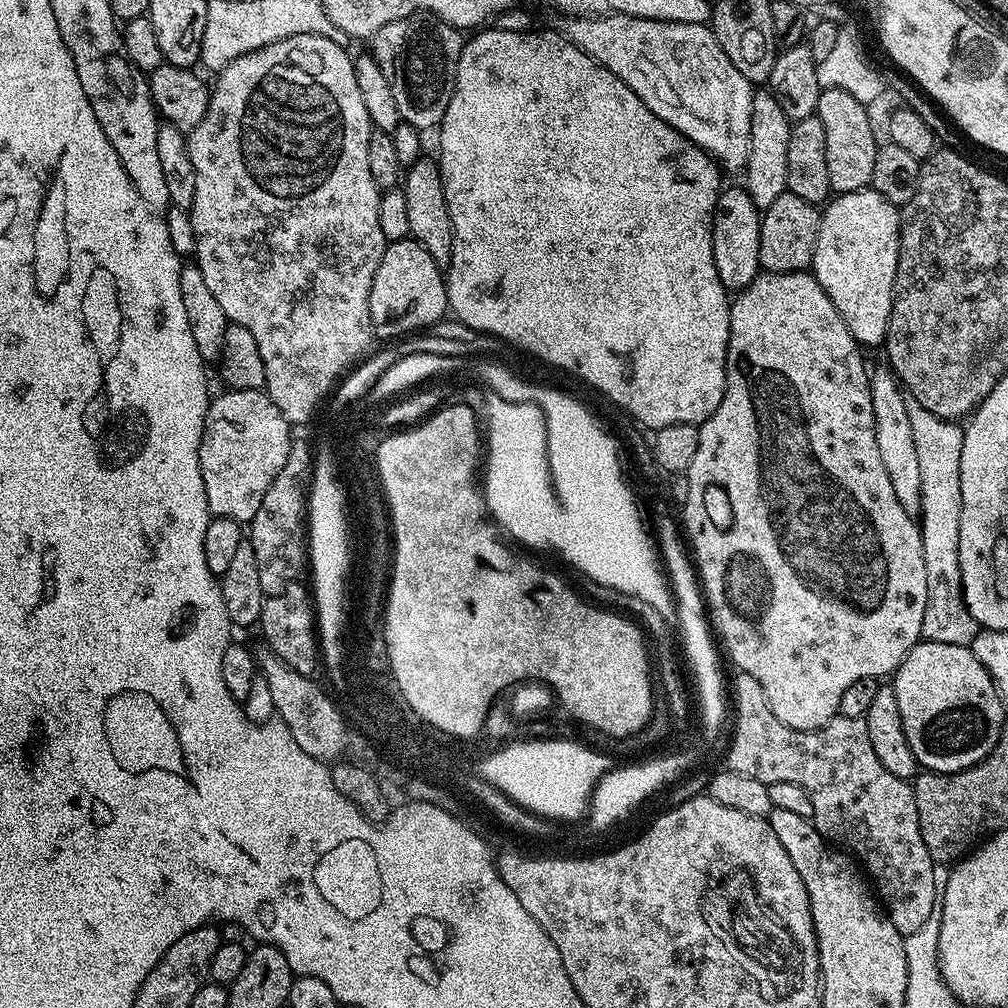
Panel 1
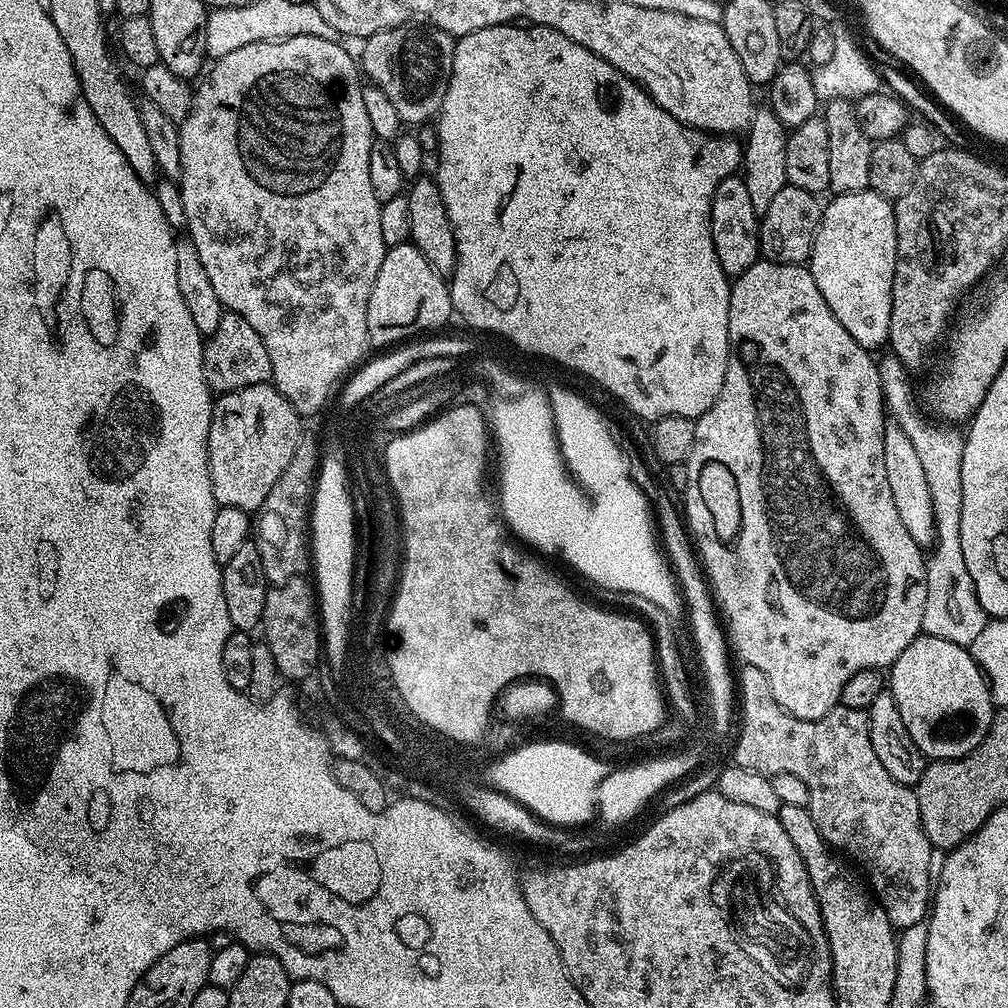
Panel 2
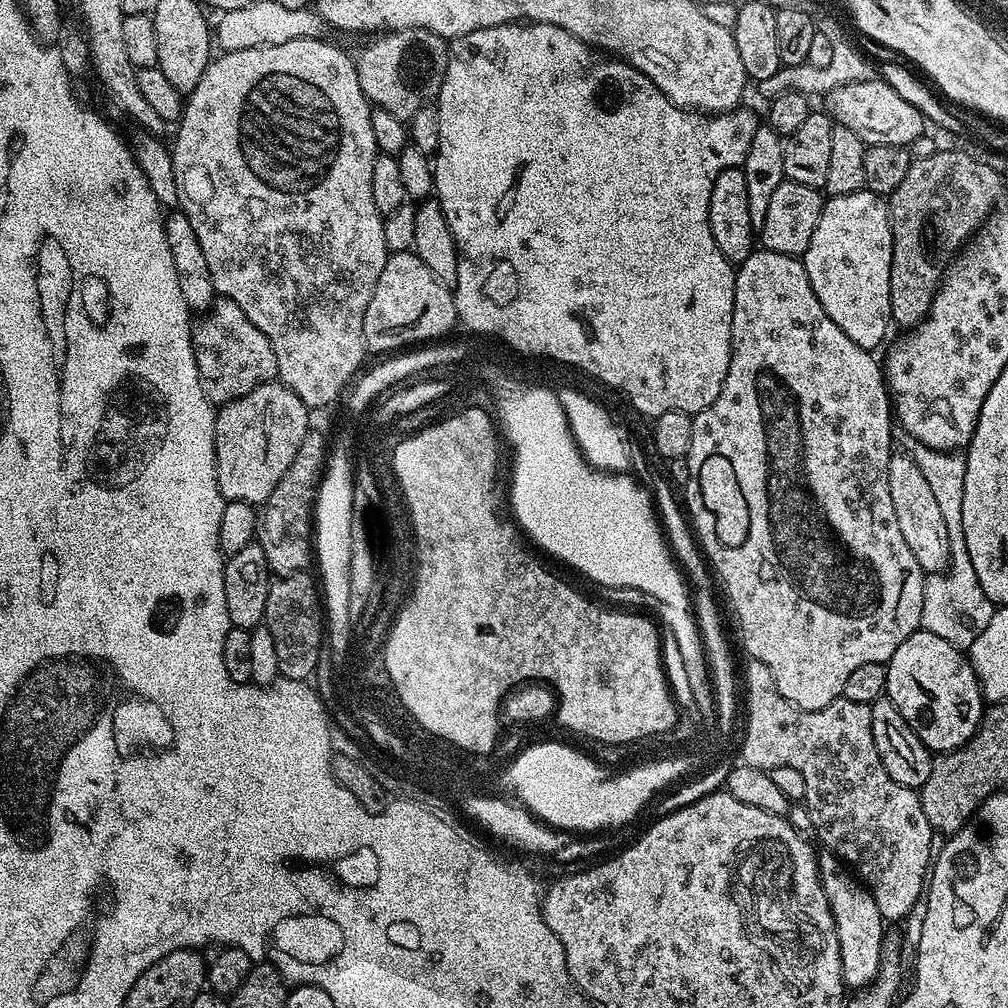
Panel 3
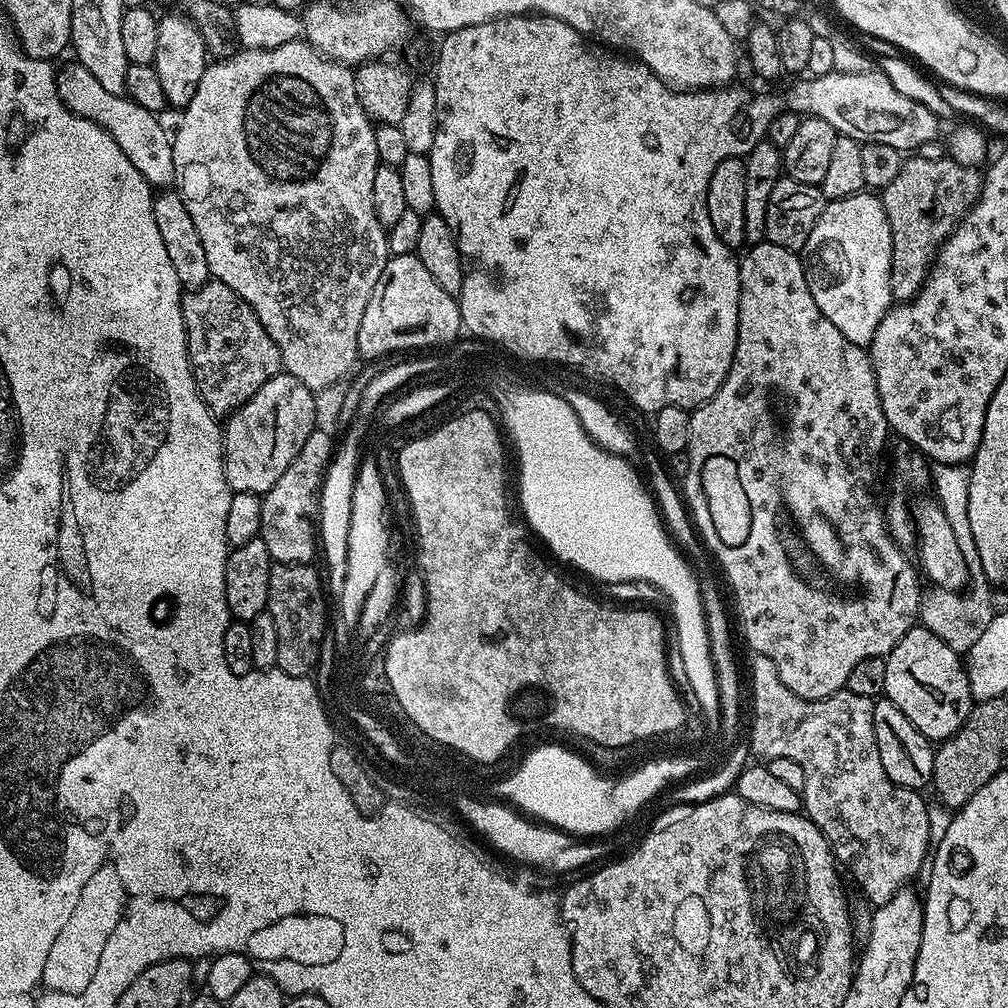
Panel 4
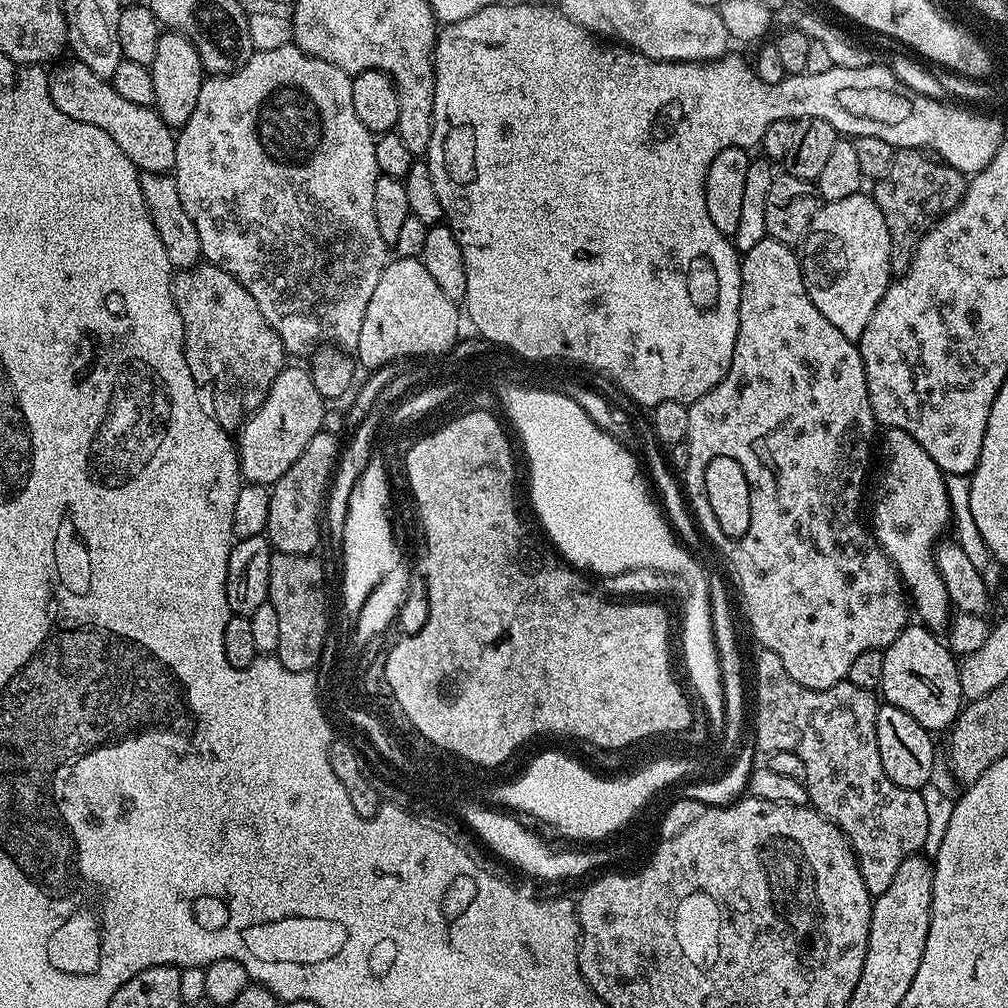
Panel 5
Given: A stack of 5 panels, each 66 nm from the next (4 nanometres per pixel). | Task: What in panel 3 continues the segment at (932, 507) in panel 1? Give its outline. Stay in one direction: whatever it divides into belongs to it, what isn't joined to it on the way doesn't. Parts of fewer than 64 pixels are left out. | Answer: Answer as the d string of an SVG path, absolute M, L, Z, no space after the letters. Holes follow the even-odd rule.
M909 439L907 451L918 462L918 470L926 477L942 518L946 522L946 534L950 538L950 558L947 572L933 575L931 586L924 589L922 602L922 618L920 628L930 634L938 634L950 642L950 646L961 650L971 649L974 638L990 626L994 606L982 594L982 586L978 582L978 574L974 574L974 562L970 562L970 554L966 550L966 538L962 534L962 493L966 490L966 459L959 451L943 452L934 450L930 446L920 444L919 441Z

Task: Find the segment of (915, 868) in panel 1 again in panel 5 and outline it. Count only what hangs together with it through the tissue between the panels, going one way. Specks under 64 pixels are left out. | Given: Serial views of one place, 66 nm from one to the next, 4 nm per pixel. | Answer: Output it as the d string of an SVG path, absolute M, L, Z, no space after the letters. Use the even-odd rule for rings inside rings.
M760 648L757 653L756 726L754 725L755 747L762 750L762 748L767 746L769 753L790 750L790 754L798 754L798 758L802 758L802 763L806 765L806 778L803 781L808 788L808 804L815 808L816 811L822 813L824 818L830 823L837 824L840 827L841 834L847 838L848 844L856 856L856 861L862 874L862 880L866 882L866 890L873 898L880 896L882 890L886 890L886 886L890 886L890 881L894 879L894 874L898 871L898 866L902 866L902 862L906 862L906 858L917 855L923 849L920 847L927 842L928 804L924 801L925 793L923 791L898 786L886 774L886 770L882 770L882 754L878 754L878 734L876 733L877 693L862 690L862 686L854 686L846 678L841 680L839 684L830 686L826 690L810 690L806 686L794 682L794 678L790 678L790 674L786 674L786 666L782 666L782 662L778 659L778 654L774 654L769 648Z

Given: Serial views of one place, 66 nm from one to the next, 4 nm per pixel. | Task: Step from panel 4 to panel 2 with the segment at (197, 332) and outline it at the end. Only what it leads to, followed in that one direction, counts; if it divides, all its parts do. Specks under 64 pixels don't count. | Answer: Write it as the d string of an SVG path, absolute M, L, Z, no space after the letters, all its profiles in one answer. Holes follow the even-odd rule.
M225 311L222 322L218 322L218 330L204 341L204 377L213 393L223 394L242 390L251 384L266 384L271 381L272 367L270 354L266 354L266 346L262 346L262 338L246 318Z

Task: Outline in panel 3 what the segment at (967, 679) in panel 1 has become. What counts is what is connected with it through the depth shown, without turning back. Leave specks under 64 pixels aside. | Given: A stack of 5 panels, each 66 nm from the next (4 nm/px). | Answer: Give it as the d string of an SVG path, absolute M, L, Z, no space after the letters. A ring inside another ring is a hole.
M918 630L894 650L886 667L887 699L894 702L898 714L906 718L910 730L918 734L929 752L952 752L980 729L980 720L986 711L984 696L980 693L982 681L972 669L971 659L961 649L950 646L938 634Z

